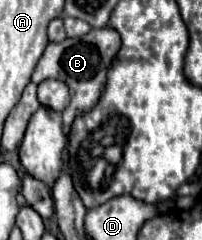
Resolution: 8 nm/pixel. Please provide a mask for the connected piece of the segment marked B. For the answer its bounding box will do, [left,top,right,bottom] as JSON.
[31,27,121,113]

